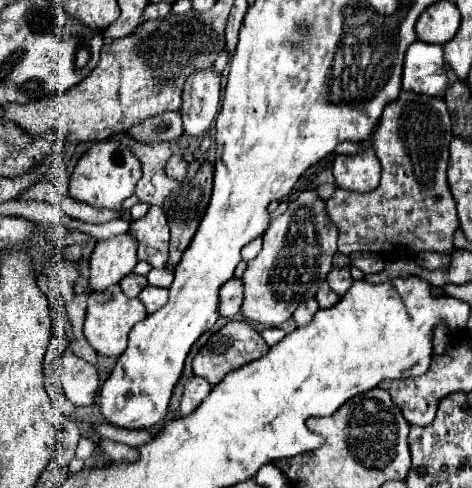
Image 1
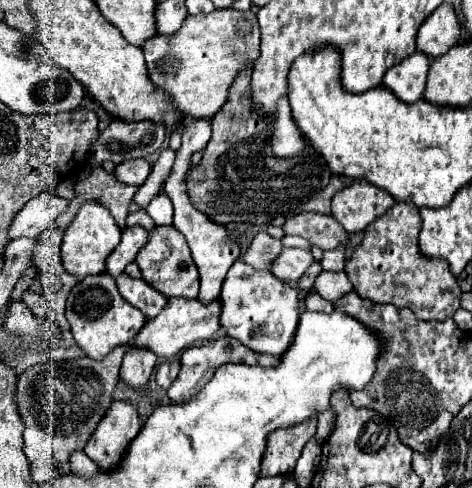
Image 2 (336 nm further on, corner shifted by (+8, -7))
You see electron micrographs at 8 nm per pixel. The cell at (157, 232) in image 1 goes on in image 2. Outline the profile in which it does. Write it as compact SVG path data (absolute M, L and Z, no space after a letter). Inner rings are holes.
M168 226L168 228L156 228L154 232L150 232L150 242L138 254L136 262L142 270L142 278L152 288L160 290L160 294L164 294L168 298L174 298L174 296L196 298L198 296L198 270L190 256L190 248L188 248L184 236L176 228Z

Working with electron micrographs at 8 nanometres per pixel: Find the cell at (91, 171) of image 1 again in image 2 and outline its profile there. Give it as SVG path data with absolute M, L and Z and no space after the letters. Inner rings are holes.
M86 202L78 212L78 216L74 218L74 222L70 224L70 228L66 230L66 236L62 242L62 264L66 272L78 278L78 282L84 276L102 274L106 270L104 268L106 258L112 254L118 242L120 242L120 228L112 218L112 214L98 202Z

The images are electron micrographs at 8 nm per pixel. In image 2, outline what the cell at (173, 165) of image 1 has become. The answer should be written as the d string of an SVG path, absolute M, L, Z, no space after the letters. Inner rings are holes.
M124 160L114 166L114 176L116 180L124 184L136 184L142 186L144 180L150 174L150 164L146 160Z

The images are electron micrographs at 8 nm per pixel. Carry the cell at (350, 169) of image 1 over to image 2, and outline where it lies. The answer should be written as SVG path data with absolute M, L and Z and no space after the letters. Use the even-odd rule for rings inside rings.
M356 180L332 198L332 216L348 234L356 234L380 218L392 204L396 204L396 200L388 192Z

